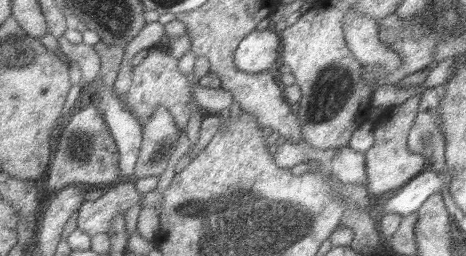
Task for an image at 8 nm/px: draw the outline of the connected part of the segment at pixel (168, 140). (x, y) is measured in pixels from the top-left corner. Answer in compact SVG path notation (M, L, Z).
M156 106L148 122L142 122L142 144L134 166L134 178L160 176L180 136L172 114L164 106Z

